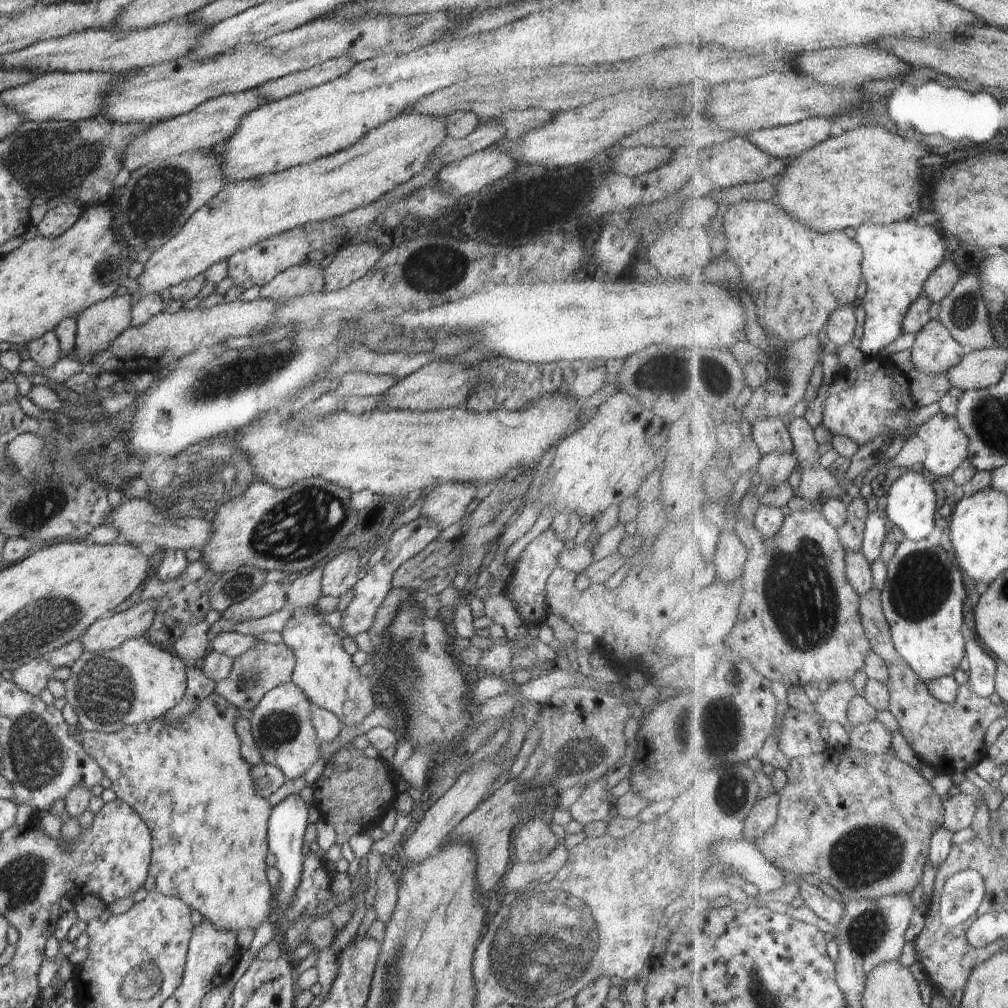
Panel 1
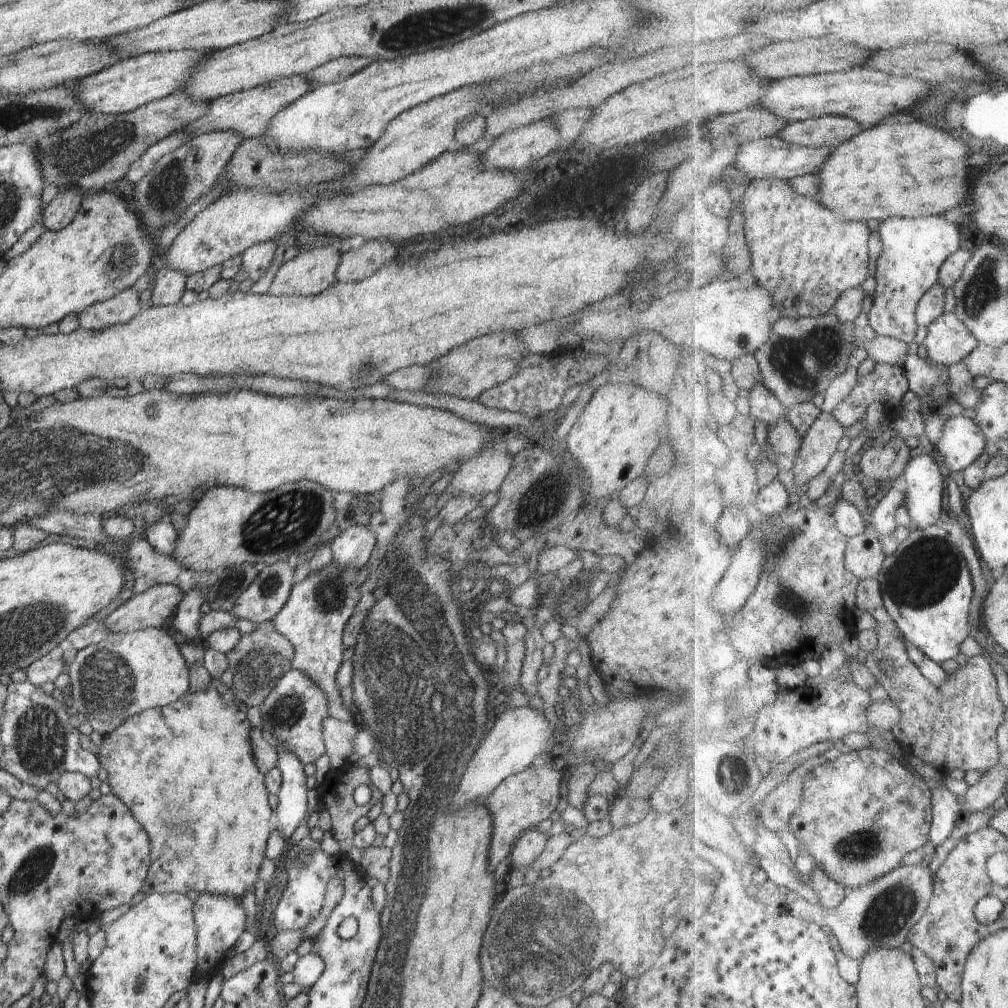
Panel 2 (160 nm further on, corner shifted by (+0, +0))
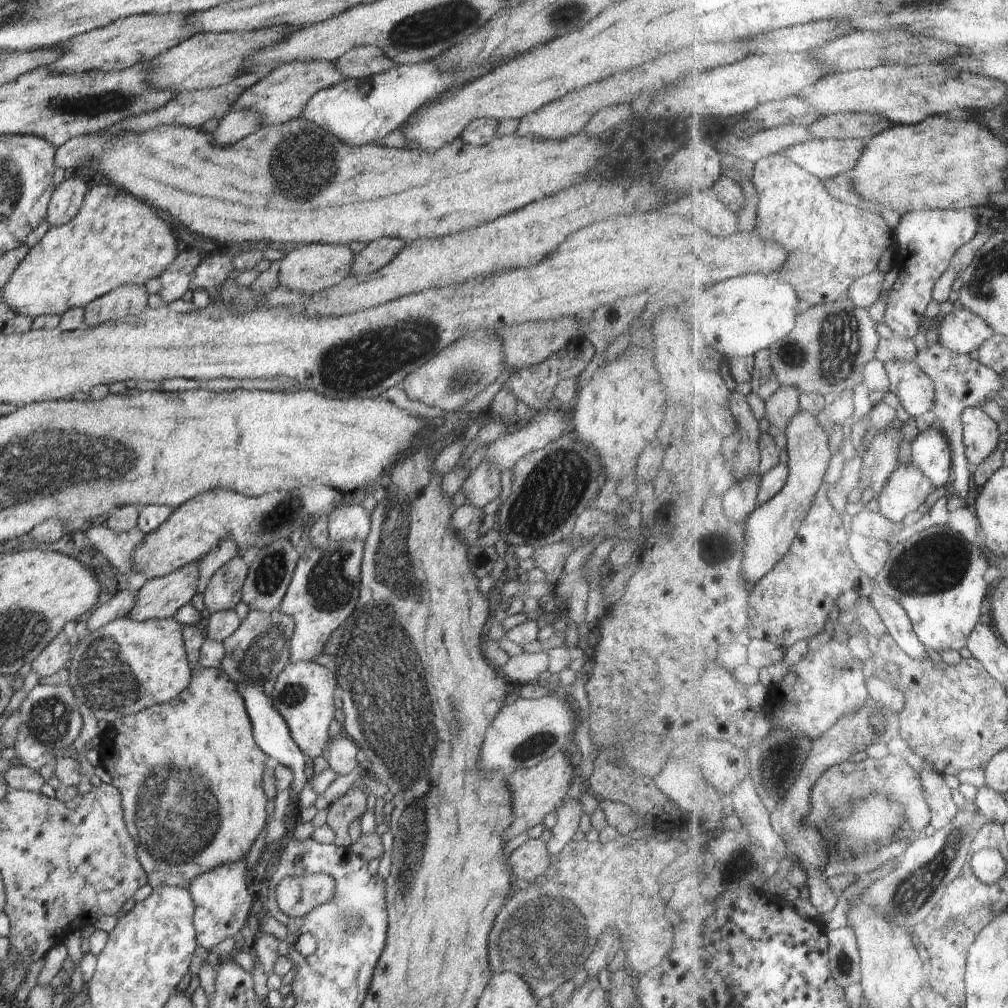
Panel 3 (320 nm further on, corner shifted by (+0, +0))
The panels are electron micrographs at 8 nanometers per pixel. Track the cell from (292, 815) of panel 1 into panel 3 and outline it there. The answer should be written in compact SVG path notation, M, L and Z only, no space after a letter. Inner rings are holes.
M237 684L238 692L244 699L245 707L252 723L253 737L256 744L267 754L272 763L280 763L292 769L293 783L291 784L291 796L300 794L307 782L306 774L306 761L308 757L298 748L296 742L291 737L288 725L280 713L274 708L270 697L264 693L263 687L255 684Z

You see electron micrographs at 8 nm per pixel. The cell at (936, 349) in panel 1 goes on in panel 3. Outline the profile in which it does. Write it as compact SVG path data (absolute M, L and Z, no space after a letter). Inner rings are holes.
M963 308L948 312L939 342L957 353L976 355L996 334L995 328L984 317Z

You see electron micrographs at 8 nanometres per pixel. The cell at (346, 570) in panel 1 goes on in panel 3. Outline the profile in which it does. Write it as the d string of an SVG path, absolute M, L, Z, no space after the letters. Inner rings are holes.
M347 499L328 512L329 538L358 539L365 542L371 529L371 518L360 504L350 504Z

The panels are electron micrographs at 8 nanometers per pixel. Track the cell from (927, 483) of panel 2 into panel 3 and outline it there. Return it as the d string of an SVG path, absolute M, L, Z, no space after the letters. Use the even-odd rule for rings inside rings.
M931 417L929 419L929 427L915 438L911 448L914 462L920 466L925 475L931 476L931 479L939 487L951 487L952 479L954 477L952 470L955 470L953 446L944 430L938 428L936 424L931 423Z

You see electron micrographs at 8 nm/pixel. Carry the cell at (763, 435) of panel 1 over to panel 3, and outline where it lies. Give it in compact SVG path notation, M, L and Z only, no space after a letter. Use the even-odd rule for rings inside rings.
M770 349L760 351L756 358L752 391L760 398L767 400L772 398L783 387L783 384L774 370Z

